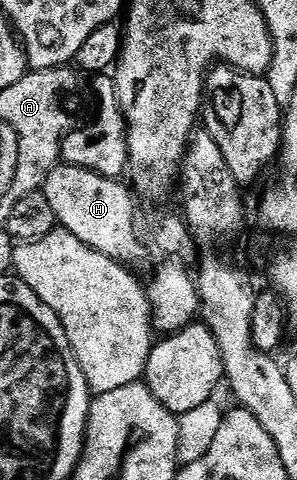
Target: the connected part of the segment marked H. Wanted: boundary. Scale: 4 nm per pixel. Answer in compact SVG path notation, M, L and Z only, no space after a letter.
M58 164L44 181L42 198L54 208L57 223L83 244L123 264L131 264L143 256L144 242L136 223L138 198L123 181L98 176L98 172L86 168Z

